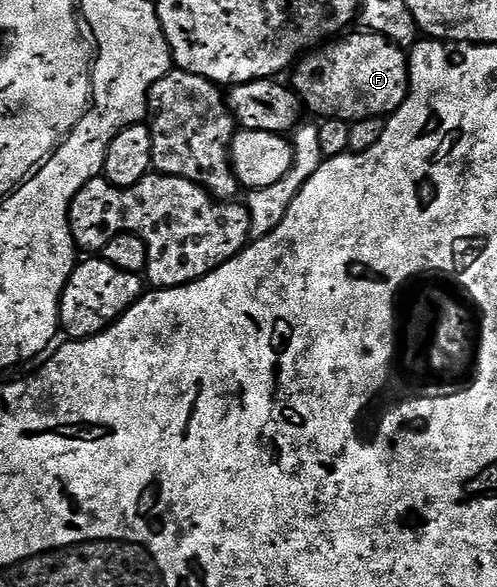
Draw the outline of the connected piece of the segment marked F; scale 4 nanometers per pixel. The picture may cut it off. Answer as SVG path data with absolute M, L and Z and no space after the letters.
M347 33L307 53L293 67L292 89L309 113L311 110L322 118L359 122L361 118L393 114L406 98L410 84L407 51L382 34L357 33Z

